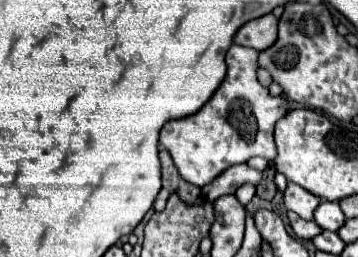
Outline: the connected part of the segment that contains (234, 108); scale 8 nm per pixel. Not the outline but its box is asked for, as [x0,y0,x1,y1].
[159,44,289,186]

